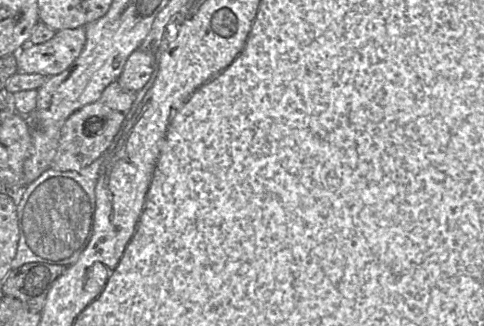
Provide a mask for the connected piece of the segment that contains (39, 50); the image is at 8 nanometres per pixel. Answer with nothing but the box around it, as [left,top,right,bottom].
[18,27,85,76]

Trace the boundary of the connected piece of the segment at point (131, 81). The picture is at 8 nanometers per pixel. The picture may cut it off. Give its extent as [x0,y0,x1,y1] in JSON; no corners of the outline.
[118,48,155,92]

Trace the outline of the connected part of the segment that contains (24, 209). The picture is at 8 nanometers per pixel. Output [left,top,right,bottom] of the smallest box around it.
[12,157,107,269]

